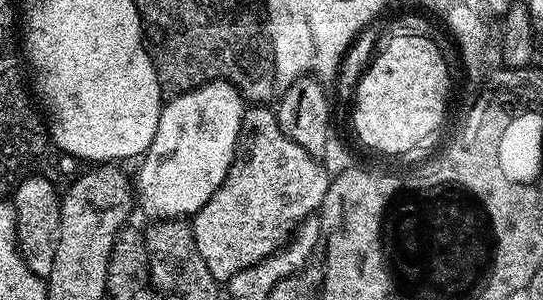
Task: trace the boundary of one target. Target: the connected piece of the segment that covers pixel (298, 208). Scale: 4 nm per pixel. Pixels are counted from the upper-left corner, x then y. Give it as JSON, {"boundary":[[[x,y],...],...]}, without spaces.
{"boundary":[[[265,105],[246,114],[227,177],[223,177],[219,189],[209,198],[207,205],[203,205],[203,209],[192,216],[191,226],[199,255],[218,281],[234,277],[235,273],[263,261],[268,255],[284,247],[293,238],[298,224],[320,208],[329,188],[331,175],[330,172],[325,172],[322,160],[307,153],[307,149],[299,149],[299,145],[295,145],[295,141],[291,141],[287,133],[276,131],[277,113],[272,106]]]}

